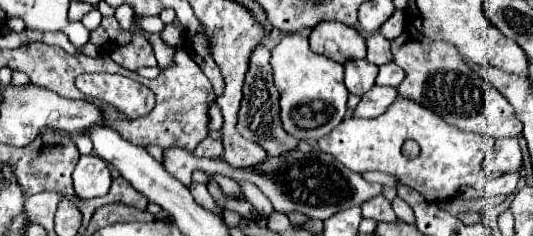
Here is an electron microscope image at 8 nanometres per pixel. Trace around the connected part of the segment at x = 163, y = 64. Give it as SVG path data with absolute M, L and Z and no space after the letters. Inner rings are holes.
M136 29L135 31L141 33L150 41L157 60L157 65L161 70L168 68L173 63L174 49L168 45L166 46L158 34L149 34L142 29Z

